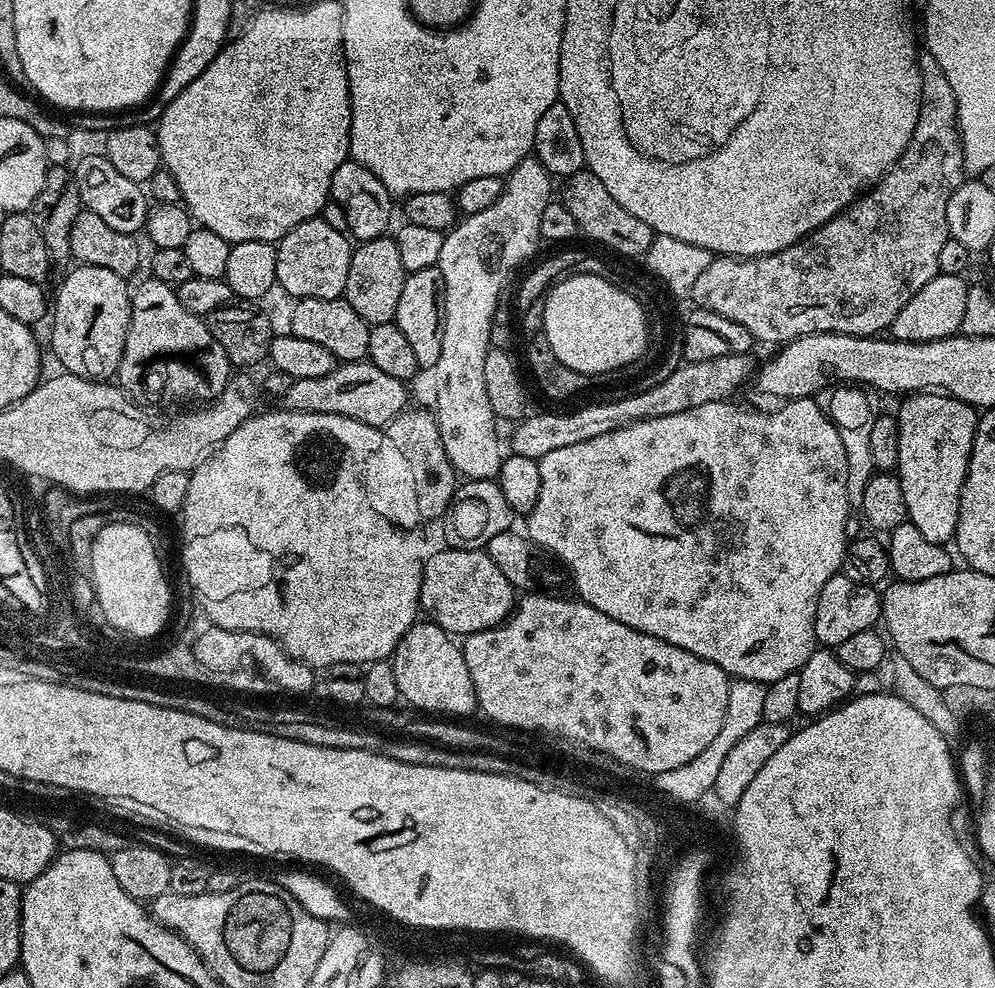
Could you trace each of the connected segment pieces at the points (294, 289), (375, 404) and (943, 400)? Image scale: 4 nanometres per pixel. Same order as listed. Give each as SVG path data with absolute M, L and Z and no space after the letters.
M313 218L294 226L276 244L276 283L292 298L322 298L338 300L344 295L346 274L350 274L353 241L345 233L326 226L326 222Z
M370 362L341 363L329 376L322 378L302 378L294 380L293 385L282 397L285 409L310 414L338 414L366 422L366 426L384 430L402 411L409 407L405 381L390 378Z
M935 390L908 394L901 400L904 401L900 404L900 412L895 413L898 422L898 462L895 471L900 477L902 498L906 498L908 520L918 526L918 531L928 541L947 545L956 535L960 517L960 495L968 473L978 412L972 405Z

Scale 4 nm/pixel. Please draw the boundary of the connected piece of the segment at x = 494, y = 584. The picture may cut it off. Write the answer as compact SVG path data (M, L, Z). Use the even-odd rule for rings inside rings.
M445 547L425 559L422 573L420 607L429 621L435 622L456 638L463 638L493 628L512 615L518 603L517 589L494 566L484 550L462 550Z

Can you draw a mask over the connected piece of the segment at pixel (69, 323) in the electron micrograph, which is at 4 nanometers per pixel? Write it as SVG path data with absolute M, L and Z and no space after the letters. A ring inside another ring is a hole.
M80 264L76 269L65 278L57 290L54 292L54 307L50 312L50 321L52 320L52 352L60 359L60 368L65 372L72 372L75 376L84 376L87 380L103 381L105 378L112 378L117 375L122 350L126 346L126 334L128 333L128 319L132 313L130 307L130 288L127 288L125 277L114 274L114 270L102 270L102 266L90 266L89 264Z

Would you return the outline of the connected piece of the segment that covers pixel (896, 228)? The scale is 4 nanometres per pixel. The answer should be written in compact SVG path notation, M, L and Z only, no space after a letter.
M927 50L919 53L920 73L922 74L922 102L920 103L920 113L918 114L918 126L914 126L912 141L908 143L908 148L898 158L898 162L888 171L875 188L865 191L856 199L850 207L839 212L830 222L826 222L818 230L814 230L808 236L803 236L796 244L791 244L786 250L775 252L772 256L750 256L741 258L738 256L716 256L706 266L706 270L694 282L694 290L691 299L696 308L705 308L714 314L722 314L722 318L730 318L730 322L738 322L738 326L746 326L750 330L753 341L764 344L776 344L783 346L790 340L796 340L799 336L813 336L819 332L841 332L847 336L876 336L883 330L891 329L894 318L898 318L898 310L930 282L940 272L938 266L938 254L942 251L942 246L946 246L949 240L948 223L946 222L946 206L950 202L950 194L958 190L958 186L964 183L966 173L964 170L964 151L960 141L960 119L958 119L958 106L954 102L954 89L946 79L946 74L942 74L942 66L934 62L934 54Z

